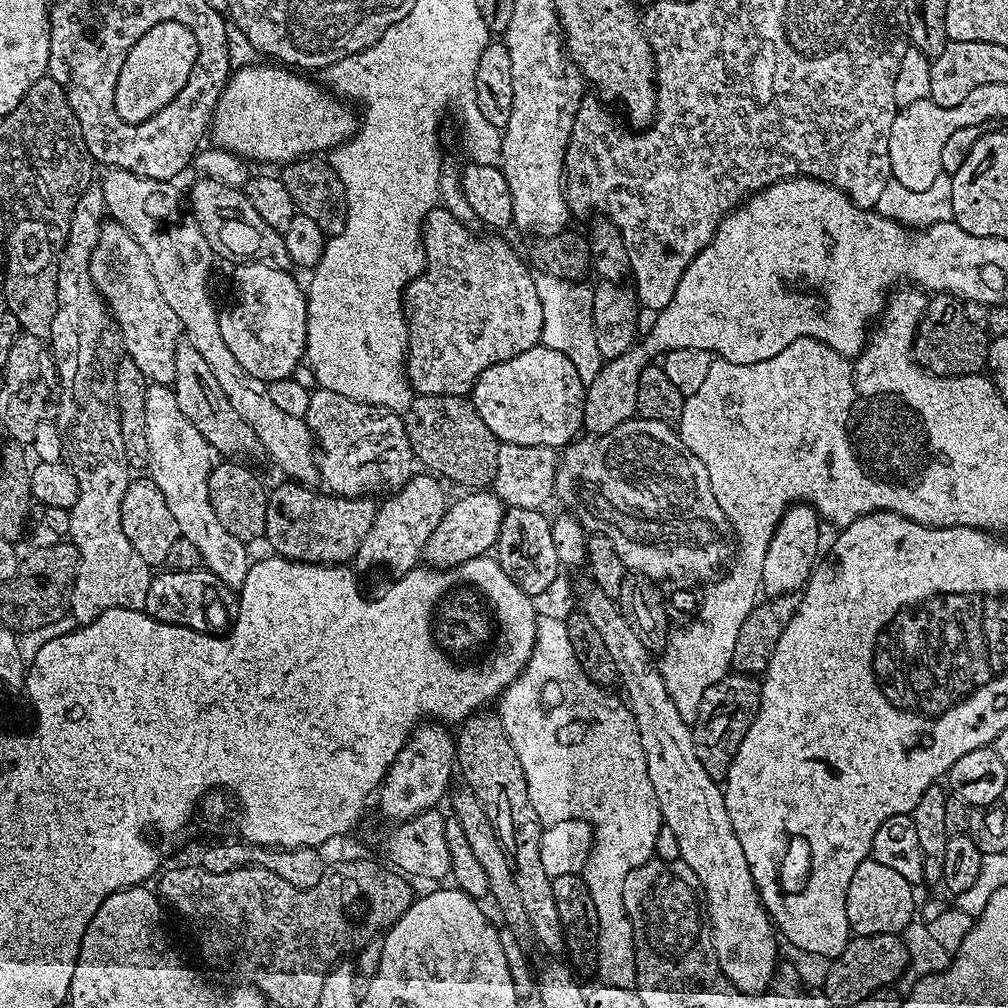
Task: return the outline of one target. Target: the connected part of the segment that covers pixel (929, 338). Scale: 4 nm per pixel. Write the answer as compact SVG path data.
M936 294L929 299L916 325L912 355L917 364L933 376L974 376L987 365L989 347L989 333L977 330L967 321L963 303L955 296Z

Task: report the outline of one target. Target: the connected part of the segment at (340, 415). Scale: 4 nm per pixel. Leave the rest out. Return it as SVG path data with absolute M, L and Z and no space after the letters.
M317 387L310 396L310 406L304 420L312 431L314 443L318 449L318 476L325 480L327 491L338 496L375 497L375 492L391 494L396 492L414 475L414 457L410 438L406 438L406 426L401 413L379 408L376 404L354 402L354 398L345 398L343 394L334 394L334 390Z

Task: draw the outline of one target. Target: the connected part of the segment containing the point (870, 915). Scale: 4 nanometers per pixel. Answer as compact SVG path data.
M866 859L854 870L850 886L846 890L846 918L848 931L852 936L873 936L874 934L900 934L914 920L918 912L918 899L914 885L906 882L902 874L882 866L882 862Z

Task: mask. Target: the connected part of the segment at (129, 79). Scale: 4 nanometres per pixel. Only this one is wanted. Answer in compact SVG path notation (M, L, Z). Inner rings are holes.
M164 20L151 27L131 47L118 74L114 104L118 116L124 122L137 124L150 119L158 110L165 108L189 80L190 71L198 58L198 38L188 26L180 22Z

